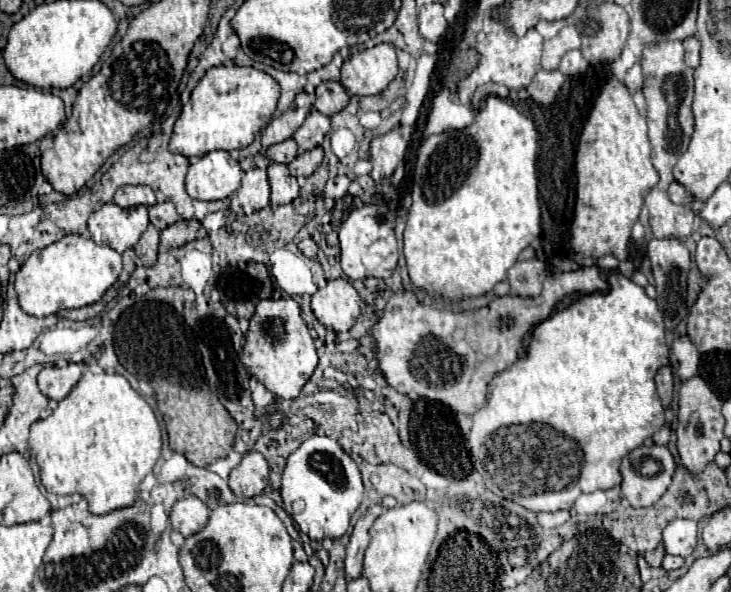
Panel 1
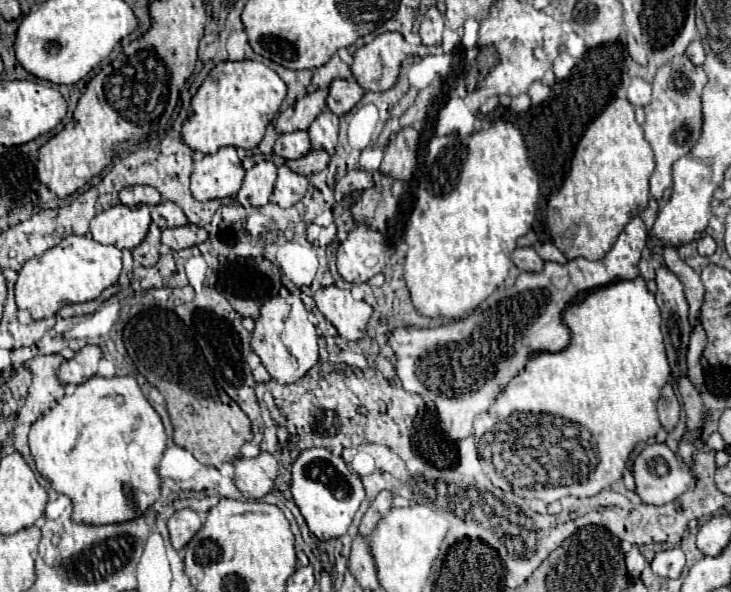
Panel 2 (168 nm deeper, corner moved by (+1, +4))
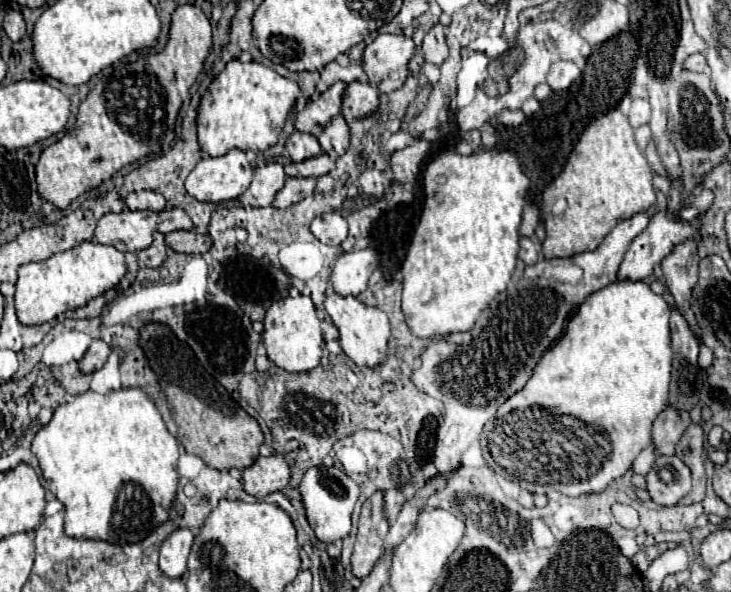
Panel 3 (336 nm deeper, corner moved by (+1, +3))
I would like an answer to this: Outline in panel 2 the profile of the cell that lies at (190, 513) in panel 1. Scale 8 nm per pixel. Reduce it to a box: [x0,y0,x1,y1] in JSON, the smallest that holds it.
[167,510,201,550]

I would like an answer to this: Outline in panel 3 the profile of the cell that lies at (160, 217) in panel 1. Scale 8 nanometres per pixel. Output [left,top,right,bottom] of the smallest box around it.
[157,207,193,235]

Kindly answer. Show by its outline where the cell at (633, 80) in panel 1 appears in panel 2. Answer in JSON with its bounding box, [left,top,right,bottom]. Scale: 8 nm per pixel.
[627,78,651,106]

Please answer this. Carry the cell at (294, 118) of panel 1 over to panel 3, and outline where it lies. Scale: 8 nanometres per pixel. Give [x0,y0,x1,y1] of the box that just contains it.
[295,83,345,135]

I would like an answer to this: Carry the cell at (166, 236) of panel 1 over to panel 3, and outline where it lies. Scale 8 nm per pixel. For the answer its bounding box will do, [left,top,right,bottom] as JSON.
[165,231,197,253]

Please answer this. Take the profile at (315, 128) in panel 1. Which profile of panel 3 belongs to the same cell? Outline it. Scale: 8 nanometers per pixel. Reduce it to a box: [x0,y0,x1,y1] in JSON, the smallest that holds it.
[317,115,349,159]

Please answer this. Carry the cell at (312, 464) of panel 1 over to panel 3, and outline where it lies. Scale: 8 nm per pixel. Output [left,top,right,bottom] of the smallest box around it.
[299,465,359,543]

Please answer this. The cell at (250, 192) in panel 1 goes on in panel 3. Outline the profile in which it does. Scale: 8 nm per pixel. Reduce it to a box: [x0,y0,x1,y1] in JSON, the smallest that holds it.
[239,163,285,207]

